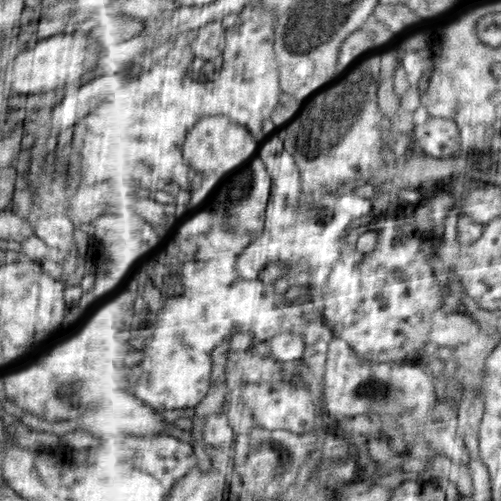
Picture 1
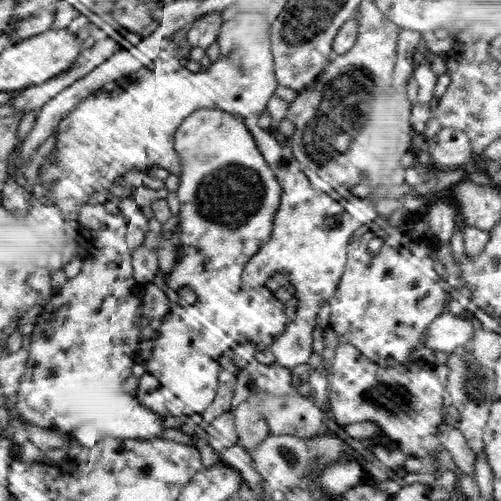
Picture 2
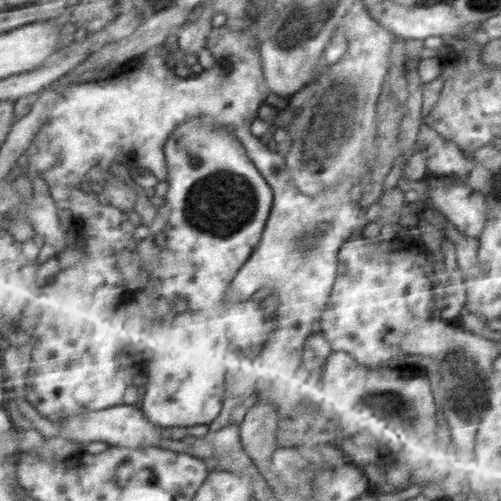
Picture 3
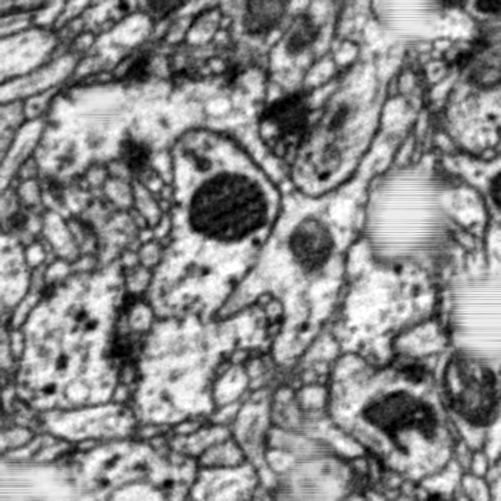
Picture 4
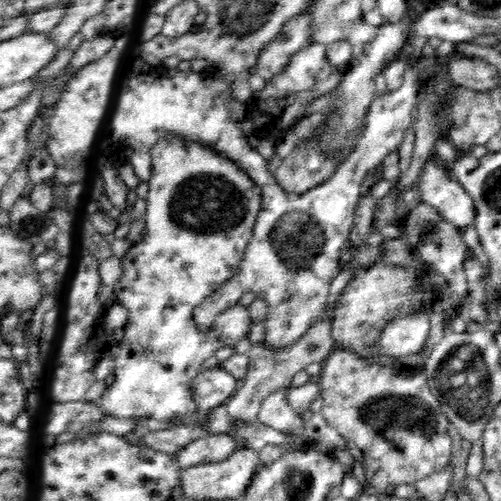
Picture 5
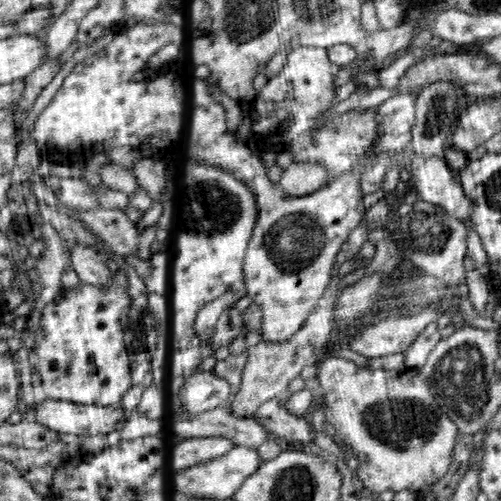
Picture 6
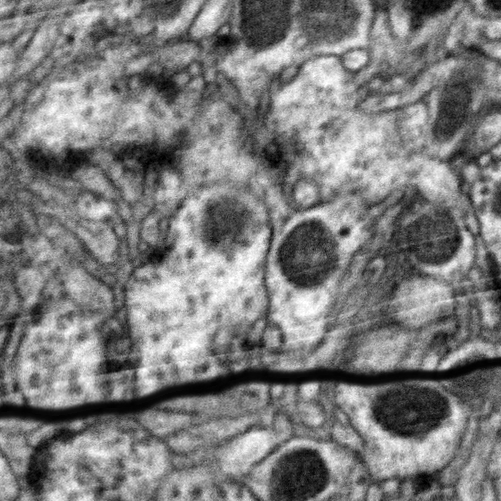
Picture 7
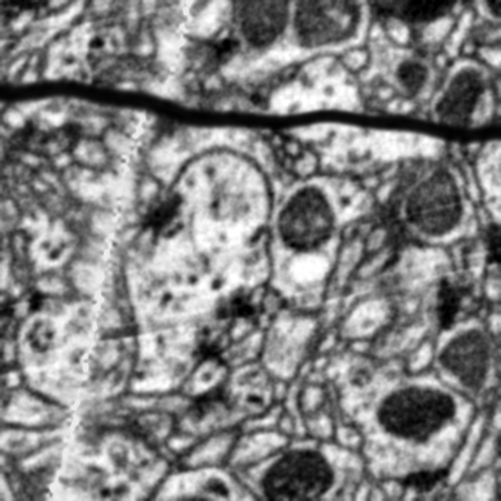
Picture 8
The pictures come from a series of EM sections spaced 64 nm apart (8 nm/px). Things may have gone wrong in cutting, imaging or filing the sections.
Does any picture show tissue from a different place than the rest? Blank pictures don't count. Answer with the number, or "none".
none

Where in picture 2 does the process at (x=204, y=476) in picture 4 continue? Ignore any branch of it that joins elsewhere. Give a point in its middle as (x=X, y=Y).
(x=216, y=485)

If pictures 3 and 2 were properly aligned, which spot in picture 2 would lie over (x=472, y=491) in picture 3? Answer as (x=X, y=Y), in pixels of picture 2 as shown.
(x=465, y=481)

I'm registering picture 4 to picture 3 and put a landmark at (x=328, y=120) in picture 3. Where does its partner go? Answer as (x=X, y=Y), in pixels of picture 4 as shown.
(x=336, y=122)

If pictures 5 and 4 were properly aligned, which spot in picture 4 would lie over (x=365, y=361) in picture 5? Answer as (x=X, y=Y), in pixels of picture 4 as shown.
(x=372, y=362)

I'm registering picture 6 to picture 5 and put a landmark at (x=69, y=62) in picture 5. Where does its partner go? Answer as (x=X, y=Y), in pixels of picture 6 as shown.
(x=71, y=58)

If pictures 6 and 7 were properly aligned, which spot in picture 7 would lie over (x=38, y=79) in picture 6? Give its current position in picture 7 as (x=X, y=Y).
(x=24, y=85)

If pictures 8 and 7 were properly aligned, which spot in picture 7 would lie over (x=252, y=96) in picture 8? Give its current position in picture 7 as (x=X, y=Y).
(x=253, y=92)

